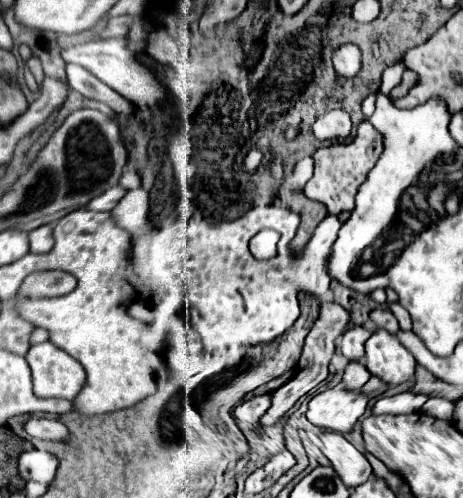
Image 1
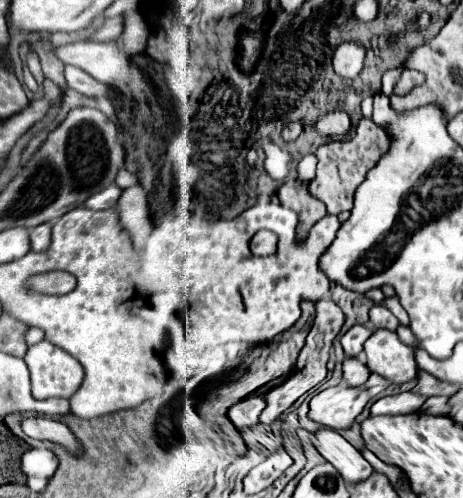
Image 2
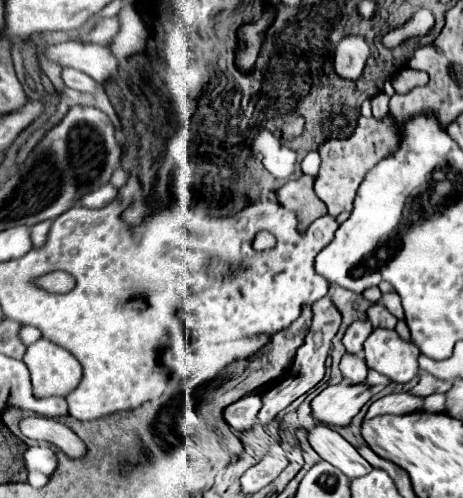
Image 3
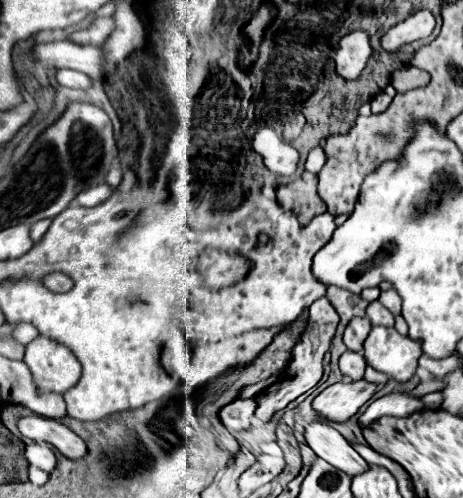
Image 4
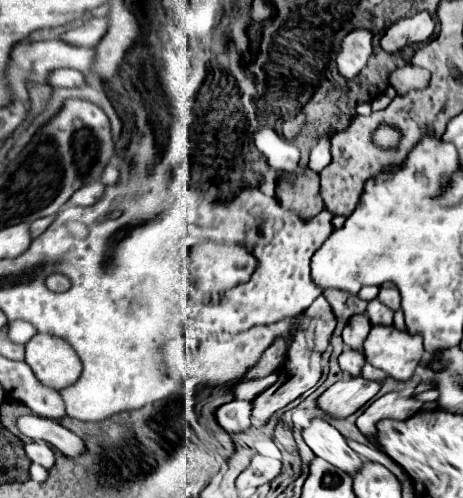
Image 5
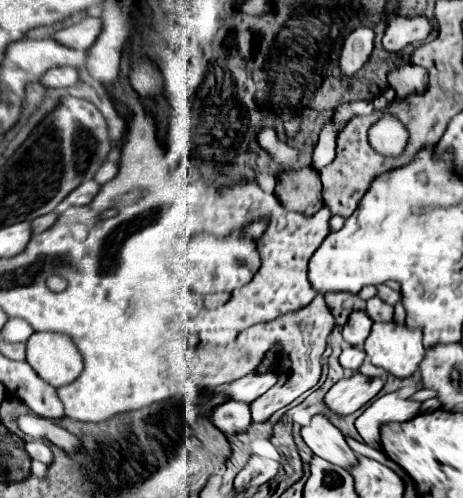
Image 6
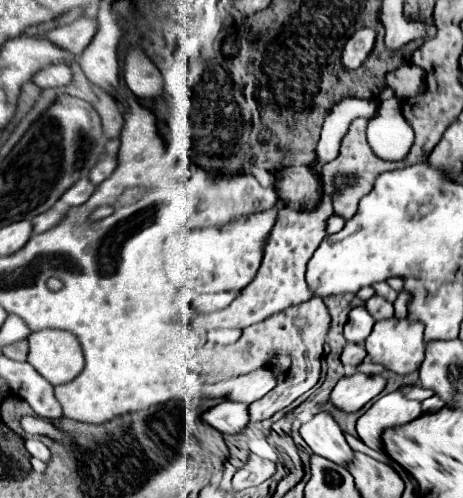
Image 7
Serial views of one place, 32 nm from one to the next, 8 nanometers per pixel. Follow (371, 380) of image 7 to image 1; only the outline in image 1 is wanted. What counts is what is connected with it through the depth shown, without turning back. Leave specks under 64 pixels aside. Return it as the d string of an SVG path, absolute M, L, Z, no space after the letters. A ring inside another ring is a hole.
M344 386L328 388L310 400L306 418L332 432L350 432L356 420L364 414L368 396L360 390L346 390Z

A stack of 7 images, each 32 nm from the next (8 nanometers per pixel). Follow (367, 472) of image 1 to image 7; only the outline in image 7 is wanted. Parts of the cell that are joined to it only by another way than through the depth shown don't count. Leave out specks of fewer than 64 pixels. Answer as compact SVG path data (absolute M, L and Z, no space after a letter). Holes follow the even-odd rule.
M320 412L310 422L302 424L300 434L314 454L320 454L342 466L352 460L352 448L348 446L342 428L330 412Z

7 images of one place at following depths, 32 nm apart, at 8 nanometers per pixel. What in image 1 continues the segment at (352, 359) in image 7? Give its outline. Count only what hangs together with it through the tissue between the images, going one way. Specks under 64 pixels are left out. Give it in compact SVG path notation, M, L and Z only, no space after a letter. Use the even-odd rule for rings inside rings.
M352 360L352 362L348 362L348 366L346 366L346 370L344 370L342 382L344 382L344 386L346 386L348 390L360 390L360 388L368 382L368 378L370 378L368 368L366 368L362 362Z

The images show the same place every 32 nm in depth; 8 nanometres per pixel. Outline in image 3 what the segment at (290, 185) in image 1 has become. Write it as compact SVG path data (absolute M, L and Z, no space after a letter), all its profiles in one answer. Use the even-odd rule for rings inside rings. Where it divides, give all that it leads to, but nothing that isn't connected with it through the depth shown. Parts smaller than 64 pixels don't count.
M312 150L312 152L304 158L304 162L302 162L302 172L316 176L316 174L318 174L318 168L320 168L320 162L322 162L322 158L320 158L318 150Z

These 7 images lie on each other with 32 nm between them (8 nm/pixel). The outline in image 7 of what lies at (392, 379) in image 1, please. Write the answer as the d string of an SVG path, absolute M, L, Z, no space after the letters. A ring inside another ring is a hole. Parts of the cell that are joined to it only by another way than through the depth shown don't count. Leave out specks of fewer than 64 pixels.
M388 318L388 320L380 320L374 324L372 334L366 338L366 352L370 356L372 362L378 362L382 366L386 366L388 370L396 372L396 374L410 374L414 370L420 368L424 354L426 354L426 346L424 346L424 324L418 320L410 320L406 318Z

